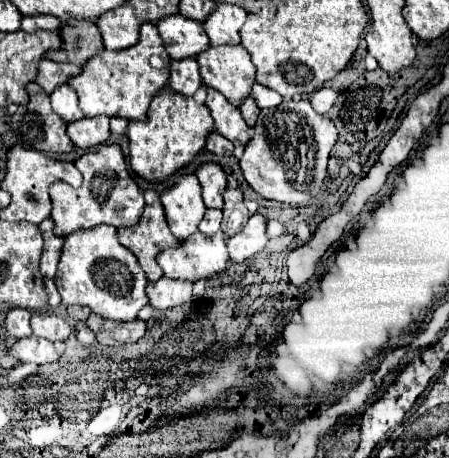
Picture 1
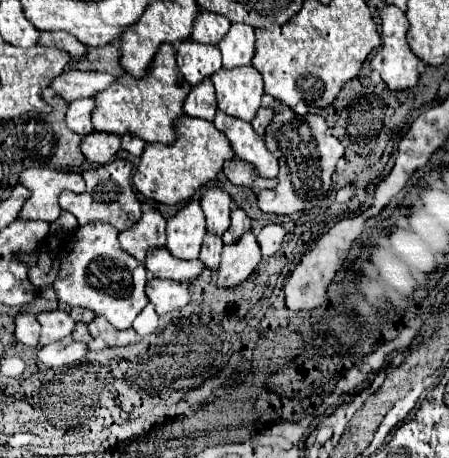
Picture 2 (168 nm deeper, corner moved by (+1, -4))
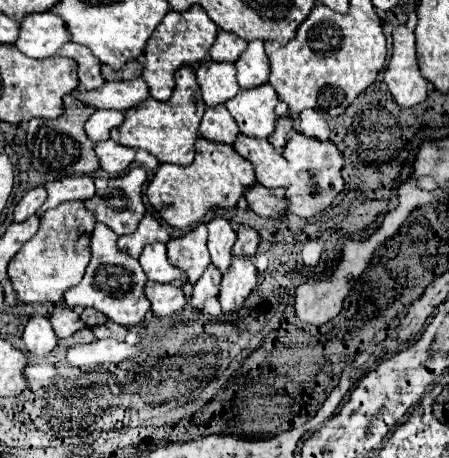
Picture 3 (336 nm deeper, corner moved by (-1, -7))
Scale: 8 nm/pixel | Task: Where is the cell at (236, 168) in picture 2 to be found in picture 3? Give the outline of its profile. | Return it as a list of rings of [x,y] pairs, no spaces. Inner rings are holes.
[[[253,184],[245,192],[245,200],[253,212],[259,216],[279,216],[285,212],[285,202],[283,202],[283,188],[265,188],[261,184]]]

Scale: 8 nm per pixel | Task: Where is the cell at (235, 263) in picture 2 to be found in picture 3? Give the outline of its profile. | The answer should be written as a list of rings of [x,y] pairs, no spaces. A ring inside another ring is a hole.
[[[233,256],[231,266],[223,272],[221,280],[221,308],[223,312],[235,312],[241,308],[243,300],[255,288],[257,282],[257,268],[249,256]]]

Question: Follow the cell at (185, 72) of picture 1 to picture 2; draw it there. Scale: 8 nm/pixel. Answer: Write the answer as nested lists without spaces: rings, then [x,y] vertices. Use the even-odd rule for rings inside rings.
[[[203,81],[195,87],[191,87],[189,97],[185,99],[185,113],[189,117],[199,117],[205,121],[213,121],[217,111],[217,101],[215,101],[215,89],[211,81]]]

